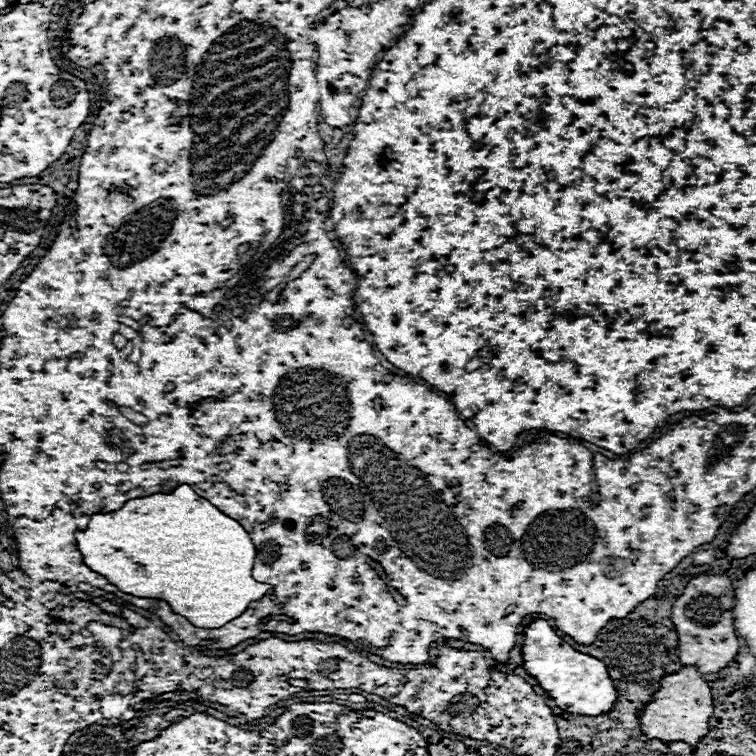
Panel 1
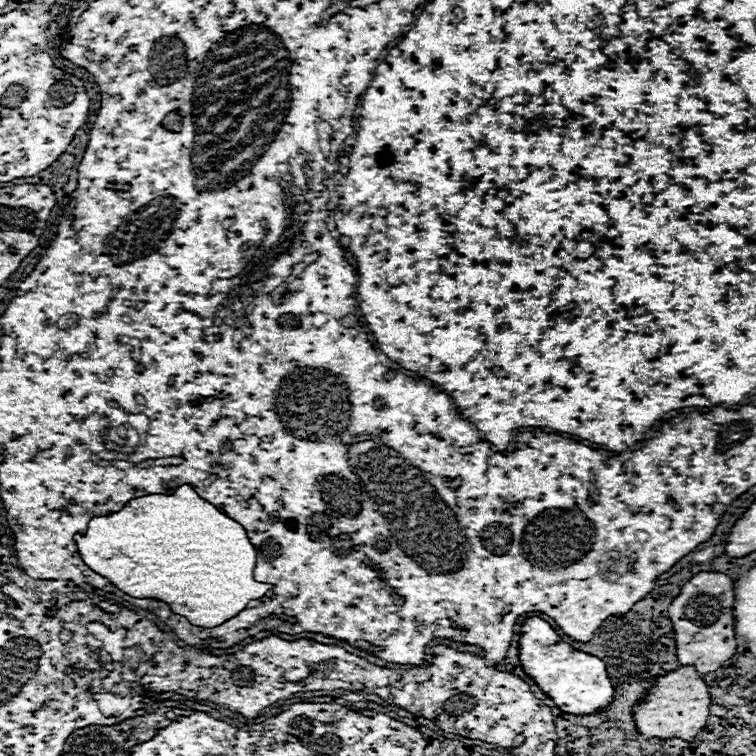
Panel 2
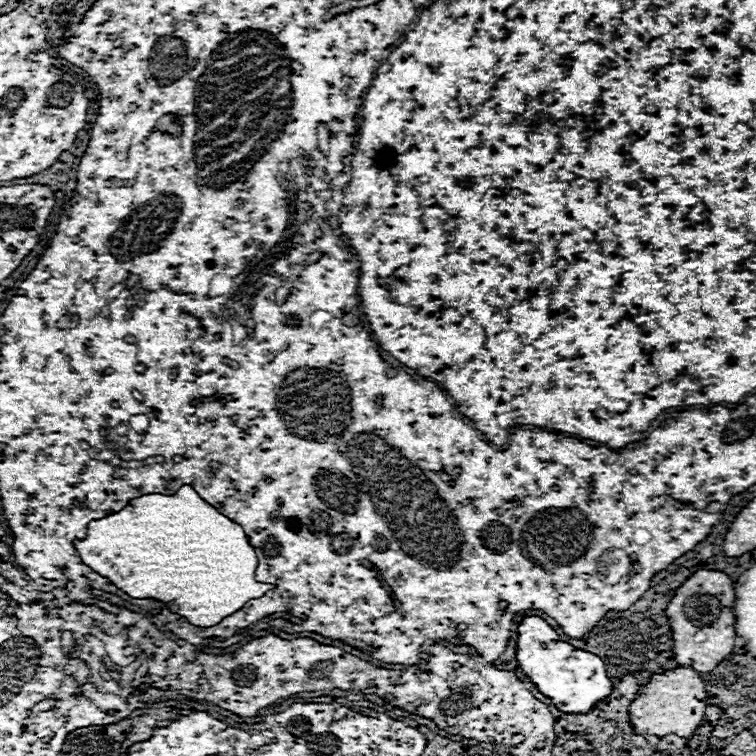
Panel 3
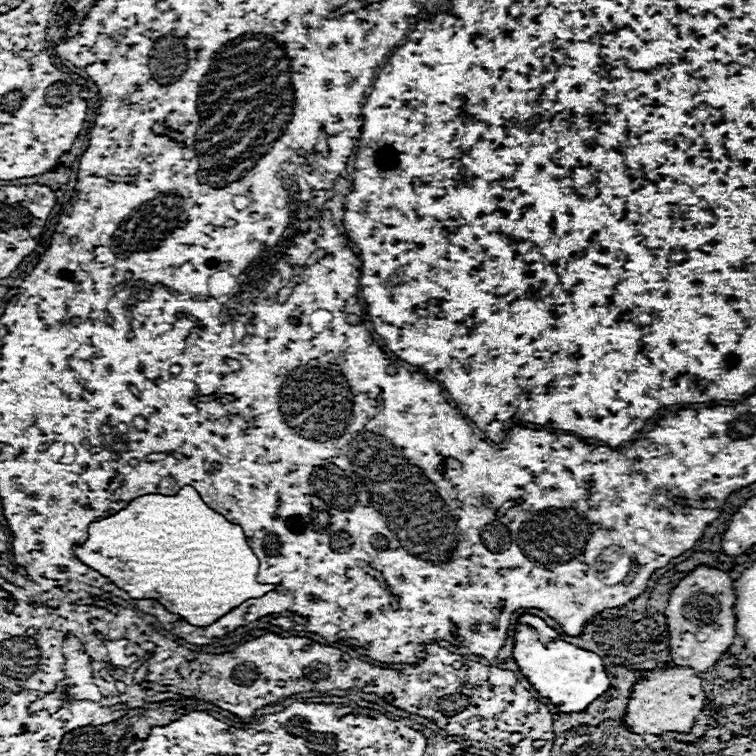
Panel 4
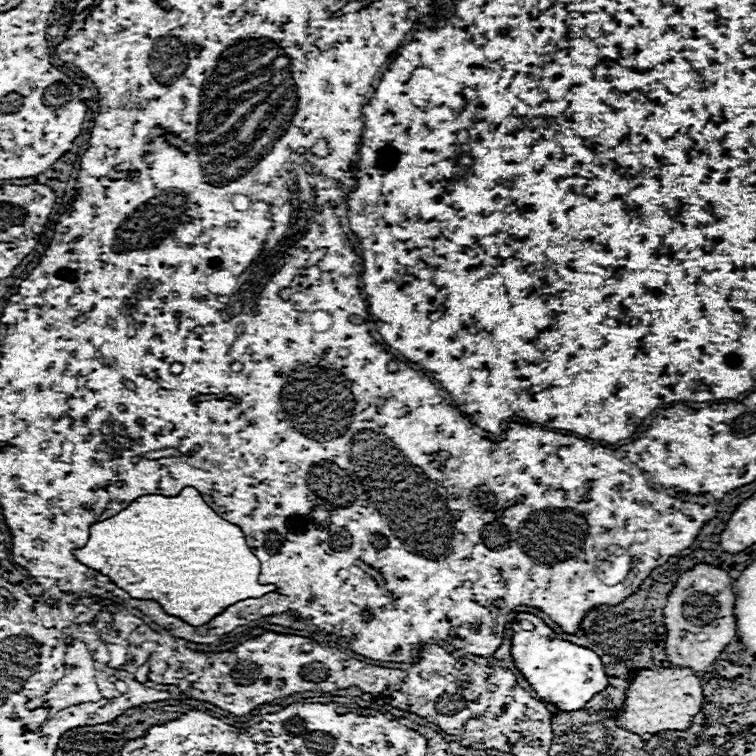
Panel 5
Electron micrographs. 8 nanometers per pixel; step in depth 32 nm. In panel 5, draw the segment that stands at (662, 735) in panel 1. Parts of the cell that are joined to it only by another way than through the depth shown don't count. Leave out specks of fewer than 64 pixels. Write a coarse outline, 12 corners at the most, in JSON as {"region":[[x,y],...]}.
{"region":[[688,668],[638,670],[616,724],[686,730],[702,708]]}

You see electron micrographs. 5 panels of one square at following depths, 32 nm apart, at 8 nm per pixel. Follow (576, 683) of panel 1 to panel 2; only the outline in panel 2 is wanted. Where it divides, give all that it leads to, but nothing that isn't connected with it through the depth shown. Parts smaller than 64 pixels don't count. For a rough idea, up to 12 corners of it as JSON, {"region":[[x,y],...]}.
{"region":[[542,618],[520,628],[520,666],[568,714],[614,696],[606,664]]}

